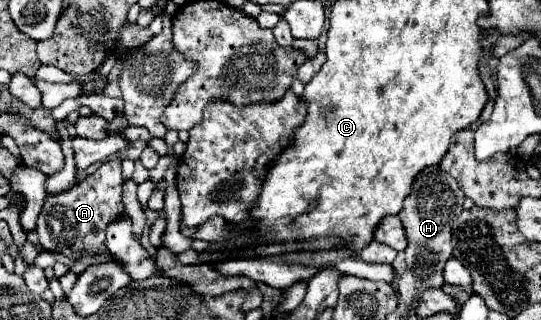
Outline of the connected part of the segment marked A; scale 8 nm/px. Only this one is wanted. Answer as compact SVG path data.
M111 159L103 163L93 175L77 183L71 191L47 197L37 221L37 235L41 245L47 251L59 253L73 261L77 261L83 253L105 253L105 227L125 215L125 205L121 201L121 185L121 159Z

